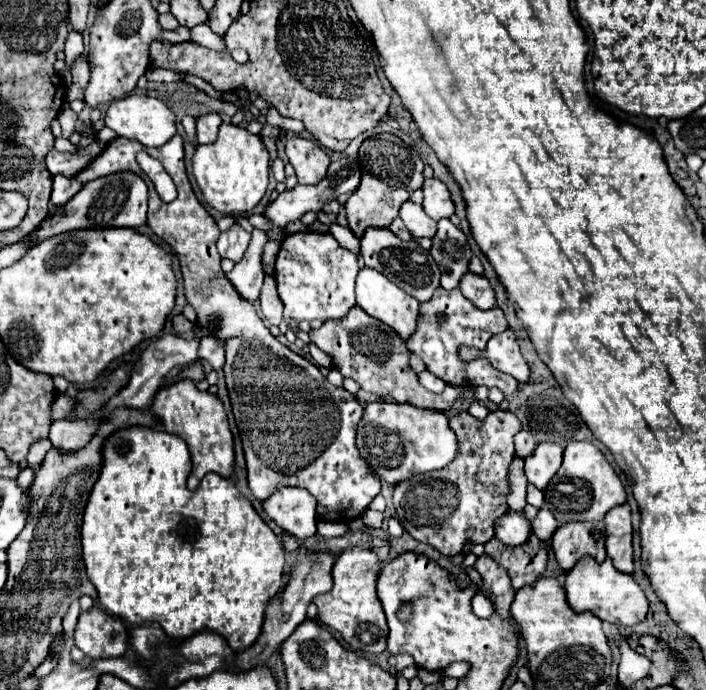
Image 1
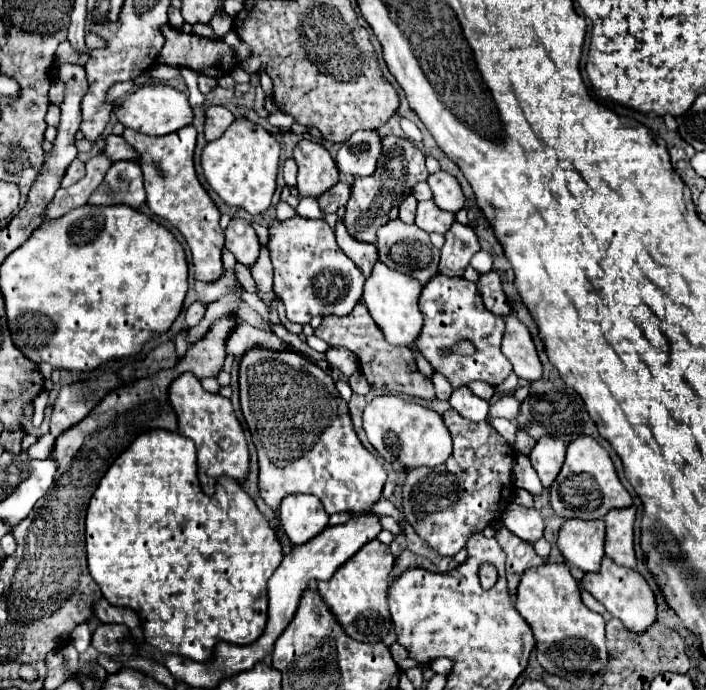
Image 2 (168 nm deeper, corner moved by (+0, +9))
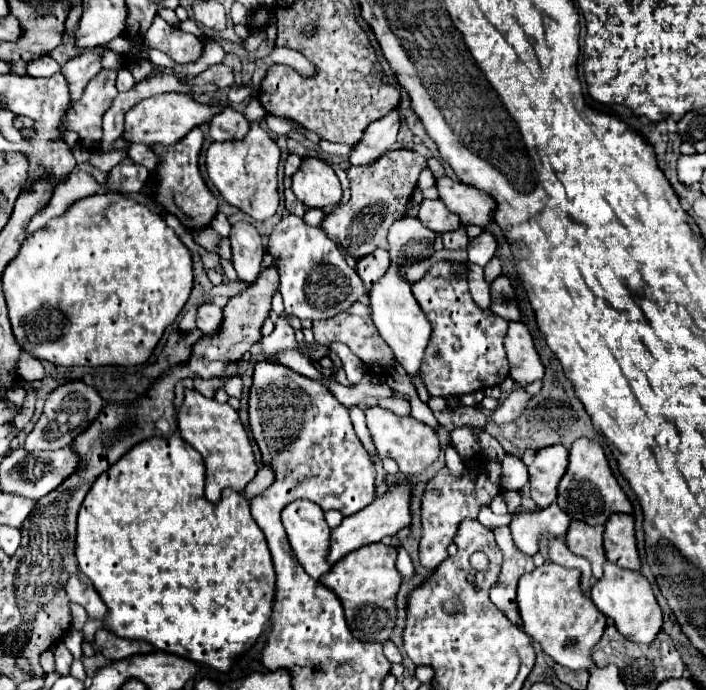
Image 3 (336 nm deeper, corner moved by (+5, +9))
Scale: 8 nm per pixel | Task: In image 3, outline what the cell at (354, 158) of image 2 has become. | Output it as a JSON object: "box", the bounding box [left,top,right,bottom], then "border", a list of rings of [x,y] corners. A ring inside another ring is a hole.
{"box":[350,109,400,165],"border":[[[396,109],[390,115],[378,119],[376,123],[370,123],[364,129],[362,139],[352,147],[350,163],[372,165],[376,159],[380,159],[386,151],[394,147],[398,129],[400,129],[400,115]]]}

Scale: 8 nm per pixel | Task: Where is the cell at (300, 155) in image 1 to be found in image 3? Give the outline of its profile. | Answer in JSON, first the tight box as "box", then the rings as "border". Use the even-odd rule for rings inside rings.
{"box":[292,157,342,207],"border":[[[304,157],[300,169],[292,175],[292,191],[306,207],[336,207],[342,197],[340,181],[334,169],[318,159]]]}

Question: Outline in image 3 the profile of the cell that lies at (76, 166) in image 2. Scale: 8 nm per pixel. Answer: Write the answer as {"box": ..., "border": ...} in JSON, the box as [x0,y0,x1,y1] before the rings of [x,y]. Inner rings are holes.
{"box":[27,169,100,235],"border":[[[72,169],[64,181],[56,183],[54,195],[49,203],[32,217],[27,227],[27,235],[44,227],[50,219],[64,214],[72,203],[76,203],[84,197],[90,197],[98,191],[100,191],[100,183],[96,183],[96,179],[92,175],[88,175],[86,171],[80,171],[80,169]]]}

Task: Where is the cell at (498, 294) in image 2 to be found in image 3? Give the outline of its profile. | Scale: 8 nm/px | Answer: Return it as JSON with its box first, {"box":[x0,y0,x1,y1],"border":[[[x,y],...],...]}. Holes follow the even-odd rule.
{"box":[490,275,520,321],"border":[[[500,275],[490,283],[490,295],[492,295],[492,305],[490,311],[506,321],[518,321],[520,319],[520,309],[516,295],[512,291],[512,285],[508,277]]]}

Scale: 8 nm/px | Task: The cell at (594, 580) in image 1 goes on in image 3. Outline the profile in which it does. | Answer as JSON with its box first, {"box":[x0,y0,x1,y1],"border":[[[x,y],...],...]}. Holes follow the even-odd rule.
{"box":[590,563,662,643],"border":[[[604,563],[604,575],[590,587],[590,599],[608,619],[614,621],[616,629],[626,639],[632,639],[636,643],[652,643],[652,639],[662,629],[662,609],[656,603],[648,579],[638,571],[628,571],[612,563]]]}

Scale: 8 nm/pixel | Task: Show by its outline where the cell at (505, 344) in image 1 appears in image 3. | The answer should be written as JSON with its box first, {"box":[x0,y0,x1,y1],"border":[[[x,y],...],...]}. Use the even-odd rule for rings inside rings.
{"box":[504,321,544,385],"border":[[[510,321],[508,333],[504,337],[506,355],[510,361],[510,379],[528,385],[536,379],[544,377],[544,365],[540,363],[540,357],[534,349],[532,335],[528,333],[528,327],[522,321]]]}

